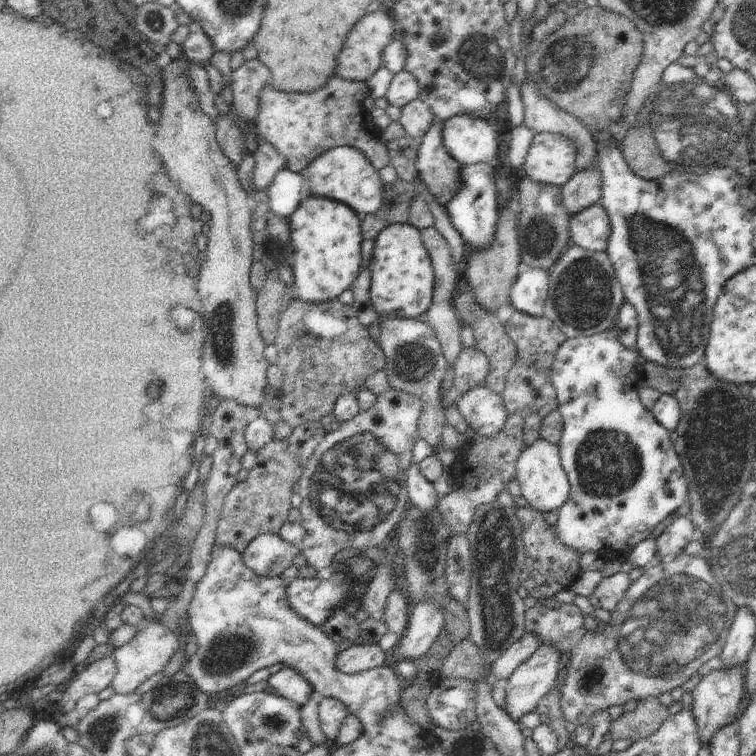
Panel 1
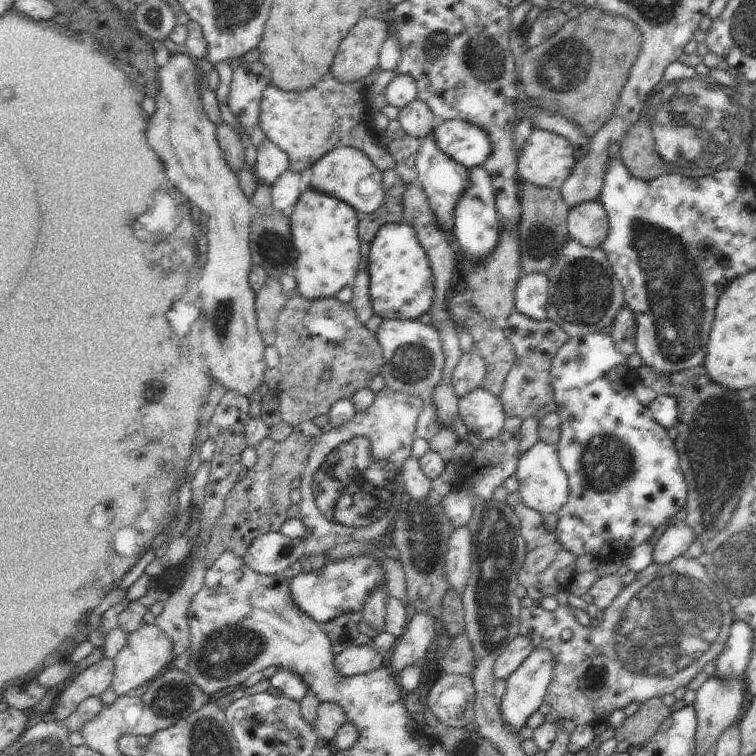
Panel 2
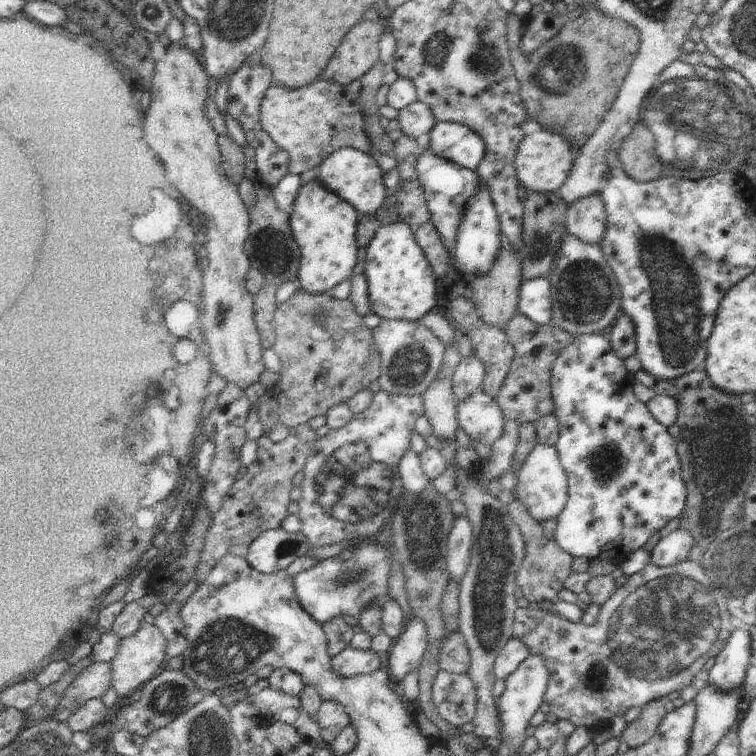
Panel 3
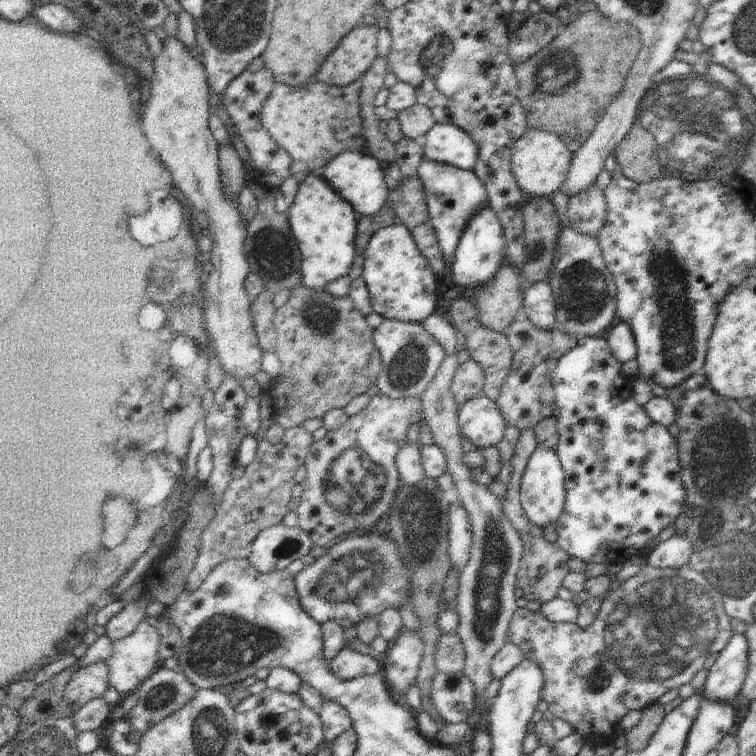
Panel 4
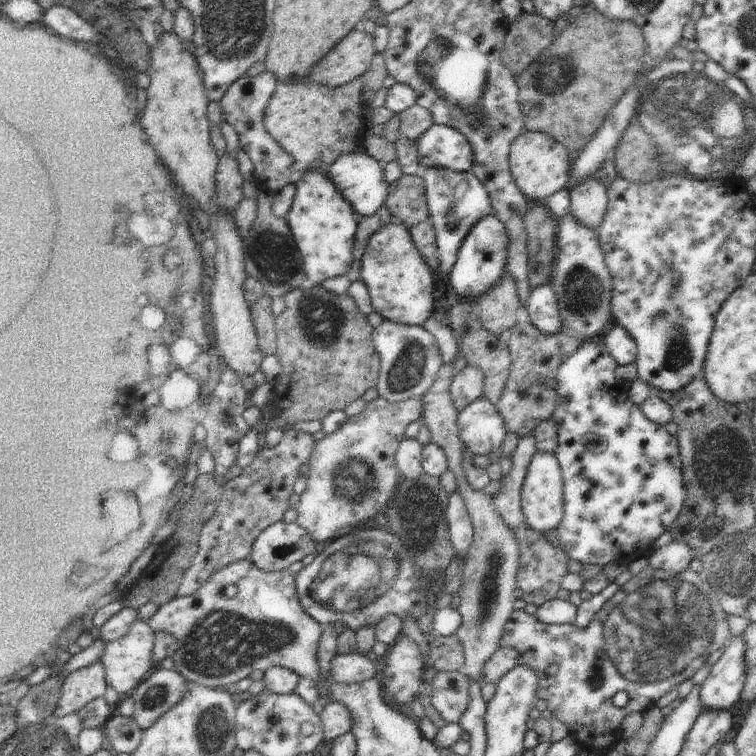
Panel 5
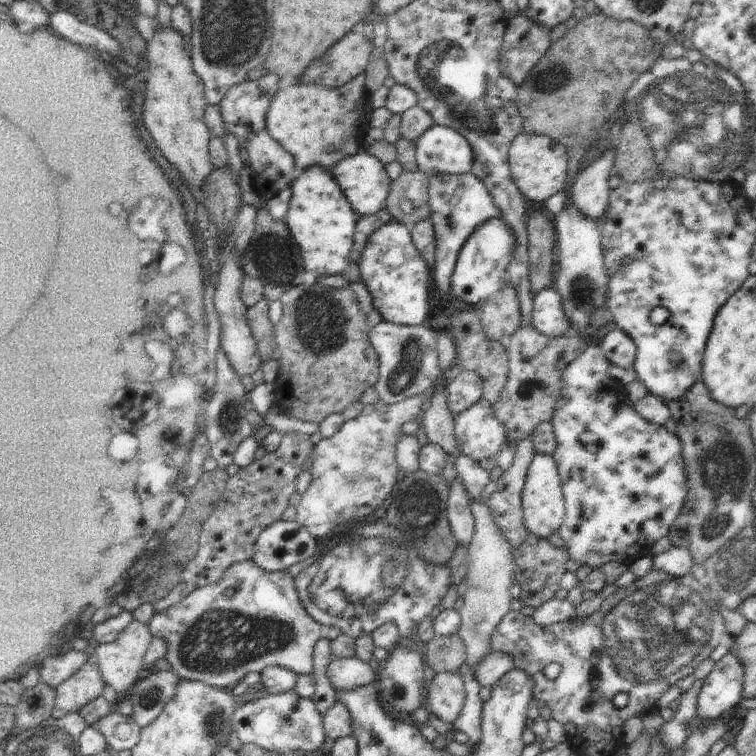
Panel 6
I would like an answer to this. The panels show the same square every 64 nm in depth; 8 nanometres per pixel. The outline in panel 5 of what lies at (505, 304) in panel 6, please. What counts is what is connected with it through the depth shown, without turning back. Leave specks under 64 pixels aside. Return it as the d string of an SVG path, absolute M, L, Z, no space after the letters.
M508 273L502 275L498 286L494 286L488 294L480 296L476 301L481 310L479 320L490 334L500 336L519 323L516 313L522 303L516 290L516 282Z

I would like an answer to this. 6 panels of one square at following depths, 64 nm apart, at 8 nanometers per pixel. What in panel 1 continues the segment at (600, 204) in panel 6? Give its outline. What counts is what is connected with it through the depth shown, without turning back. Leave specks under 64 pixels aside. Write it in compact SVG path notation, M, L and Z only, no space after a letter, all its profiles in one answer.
M599 203L592 204L569 218L570 238L580 248L604 252L608 246L610 232L610 217Z

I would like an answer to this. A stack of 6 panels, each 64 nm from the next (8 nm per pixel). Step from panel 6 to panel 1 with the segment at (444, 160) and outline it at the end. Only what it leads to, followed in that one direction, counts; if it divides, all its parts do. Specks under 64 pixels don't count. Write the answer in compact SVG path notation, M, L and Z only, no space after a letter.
M453 116L443 124L442 142L461 166L489 163L502 143L498 127L476 116Z

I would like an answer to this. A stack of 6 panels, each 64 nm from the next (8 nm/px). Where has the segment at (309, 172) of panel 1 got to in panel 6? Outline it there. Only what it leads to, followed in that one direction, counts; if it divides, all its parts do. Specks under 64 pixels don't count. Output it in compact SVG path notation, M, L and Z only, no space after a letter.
M358 152L335 164L330 172L361 216L370 216L385 208L391 180L385 164L377 157Z

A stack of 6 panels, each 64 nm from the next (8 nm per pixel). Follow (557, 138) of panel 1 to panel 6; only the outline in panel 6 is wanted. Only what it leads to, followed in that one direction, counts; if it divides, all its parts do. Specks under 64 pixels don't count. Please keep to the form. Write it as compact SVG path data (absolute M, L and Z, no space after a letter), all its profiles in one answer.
M521 132L510 145L507 164L520 194L529 198L531 202L546 202L548 198L564 189L568 180L566 148L549 136Z

